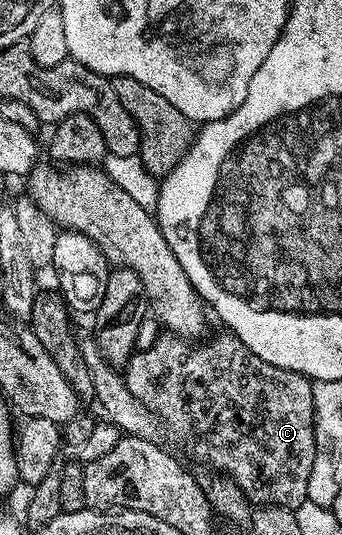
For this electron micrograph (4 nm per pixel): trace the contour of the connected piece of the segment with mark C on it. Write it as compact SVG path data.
M162 333L147 348L136 350L125 368L129 393L151 411L215 473L233 480L260 507L300 507L307 502L309 473L315 456L313 383L307 376L269 365L230 333L202 341Z

